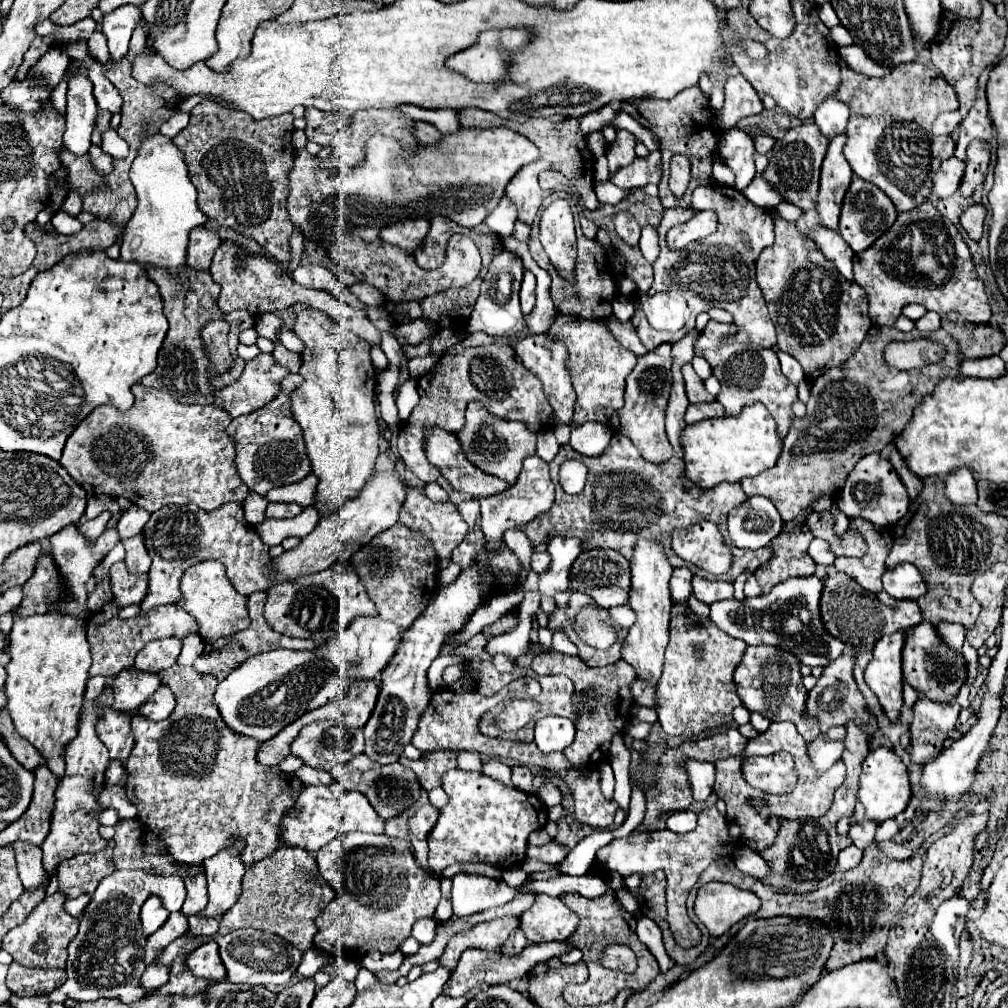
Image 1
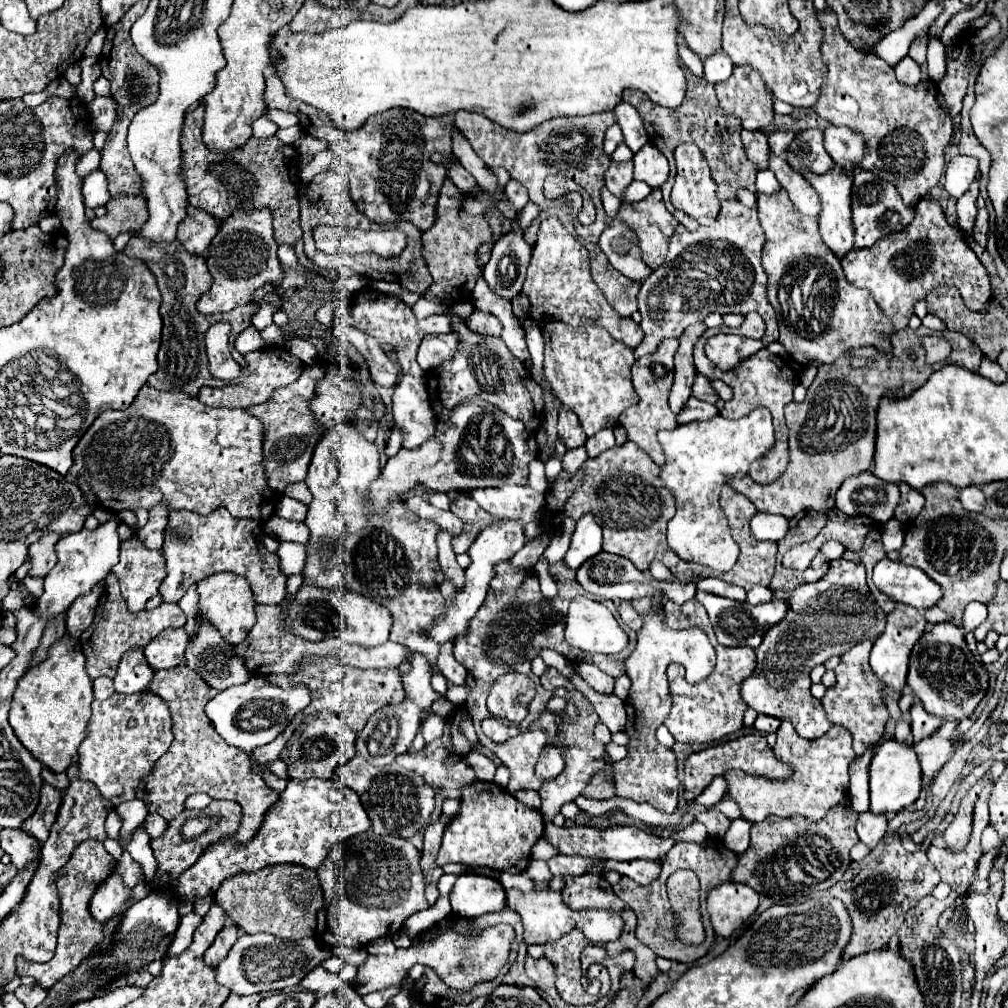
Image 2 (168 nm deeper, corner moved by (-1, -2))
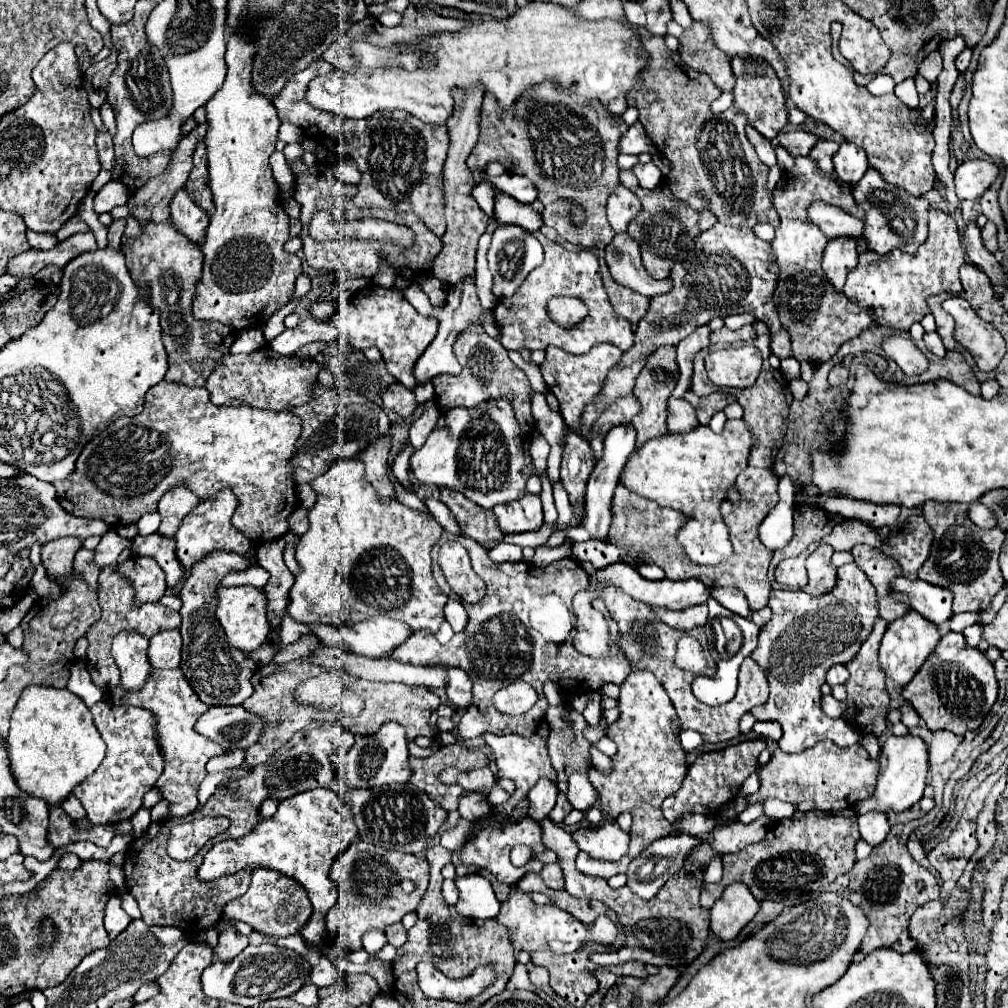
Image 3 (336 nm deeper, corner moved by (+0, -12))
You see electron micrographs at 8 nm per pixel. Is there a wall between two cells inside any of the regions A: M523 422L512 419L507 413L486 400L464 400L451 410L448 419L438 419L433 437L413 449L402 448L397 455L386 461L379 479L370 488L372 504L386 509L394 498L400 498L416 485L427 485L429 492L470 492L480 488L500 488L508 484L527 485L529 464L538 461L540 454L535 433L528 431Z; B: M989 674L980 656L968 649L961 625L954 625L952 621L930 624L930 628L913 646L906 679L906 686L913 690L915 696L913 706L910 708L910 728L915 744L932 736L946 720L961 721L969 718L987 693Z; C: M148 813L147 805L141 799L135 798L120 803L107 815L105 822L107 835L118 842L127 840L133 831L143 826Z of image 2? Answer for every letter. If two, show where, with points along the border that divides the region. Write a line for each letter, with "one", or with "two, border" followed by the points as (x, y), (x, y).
A: one
B: two, border (915, 697), (919, 699), (922, 706), (931, 714), (945, 720)
C: two, border (115, 809), (121, 820), (118, 839)

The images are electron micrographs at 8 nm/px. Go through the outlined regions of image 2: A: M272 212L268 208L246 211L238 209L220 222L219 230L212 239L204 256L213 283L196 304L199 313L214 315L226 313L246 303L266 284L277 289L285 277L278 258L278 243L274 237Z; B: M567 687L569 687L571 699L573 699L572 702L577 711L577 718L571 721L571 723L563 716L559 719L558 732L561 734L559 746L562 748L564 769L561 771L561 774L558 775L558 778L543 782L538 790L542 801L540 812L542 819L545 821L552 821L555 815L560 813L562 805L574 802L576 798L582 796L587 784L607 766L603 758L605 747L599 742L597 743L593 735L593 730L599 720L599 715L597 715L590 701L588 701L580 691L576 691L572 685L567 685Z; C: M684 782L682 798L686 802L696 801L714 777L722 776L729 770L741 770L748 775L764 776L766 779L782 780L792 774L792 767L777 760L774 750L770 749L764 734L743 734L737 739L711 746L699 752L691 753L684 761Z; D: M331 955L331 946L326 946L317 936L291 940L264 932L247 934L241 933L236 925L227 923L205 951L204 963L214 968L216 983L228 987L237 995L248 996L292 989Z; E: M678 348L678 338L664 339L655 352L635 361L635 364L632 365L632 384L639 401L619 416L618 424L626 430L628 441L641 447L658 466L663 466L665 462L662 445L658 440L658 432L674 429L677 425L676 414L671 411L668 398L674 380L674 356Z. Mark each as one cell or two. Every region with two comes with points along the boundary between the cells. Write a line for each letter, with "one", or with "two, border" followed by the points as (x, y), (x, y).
A: one
B: one
C: one
D: two, border (240, 932), (226, 954), (213, 967)
E: one

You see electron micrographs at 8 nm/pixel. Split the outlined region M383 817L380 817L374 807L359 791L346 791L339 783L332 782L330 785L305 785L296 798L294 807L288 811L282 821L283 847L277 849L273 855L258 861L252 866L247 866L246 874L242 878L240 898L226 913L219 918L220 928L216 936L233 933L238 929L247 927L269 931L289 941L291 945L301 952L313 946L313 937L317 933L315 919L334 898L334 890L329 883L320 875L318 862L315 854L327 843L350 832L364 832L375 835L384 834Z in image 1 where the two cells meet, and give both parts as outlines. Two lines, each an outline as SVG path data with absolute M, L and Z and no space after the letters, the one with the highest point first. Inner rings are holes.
M339 783L330 785L305 785L296 798L294 807L282 821L282 842L285 846L298 846L316 854L327 843L350 832L364 832L375 835L384 834L383 817L359 791L346 791Z
M284 845L270 857L266 857L252 866L247 866L246 874L242 878L240 898L226 913L220 916L220 928L216 936L233 933L233 931L247 927L258 928L275 933L278 937L282 937L291 945L296 946L296 949L301 952L306 951L313 946L313 937L317 933L315 919L321 915L334 896L334 890L320 875L315 854L310 853L307 849L298 848L298 846Z

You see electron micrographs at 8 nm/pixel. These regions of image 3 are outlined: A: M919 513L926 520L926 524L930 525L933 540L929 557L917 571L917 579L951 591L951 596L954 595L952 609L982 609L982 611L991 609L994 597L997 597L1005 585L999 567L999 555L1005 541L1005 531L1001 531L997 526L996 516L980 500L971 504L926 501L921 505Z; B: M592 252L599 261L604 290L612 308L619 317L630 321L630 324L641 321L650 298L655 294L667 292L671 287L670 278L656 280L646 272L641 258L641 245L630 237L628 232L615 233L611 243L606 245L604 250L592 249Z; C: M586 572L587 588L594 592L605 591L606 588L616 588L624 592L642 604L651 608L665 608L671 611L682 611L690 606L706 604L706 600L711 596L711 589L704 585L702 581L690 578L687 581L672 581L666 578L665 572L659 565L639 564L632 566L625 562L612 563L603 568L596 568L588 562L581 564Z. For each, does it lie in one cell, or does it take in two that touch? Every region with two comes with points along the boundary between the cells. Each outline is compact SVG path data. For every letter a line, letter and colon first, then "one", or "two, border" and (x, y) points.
A: two, border (969, 504), (966, 509), (967, 516), (976, 525), (981, 528), (996, 526)
B: two, border (603, 250), (602, 253), (609, 274), (619, 284), (649, 298)
C: two, border (635, 566), (645, 578), (653, 580), (665, 578)

